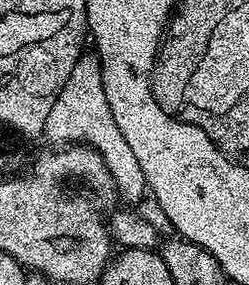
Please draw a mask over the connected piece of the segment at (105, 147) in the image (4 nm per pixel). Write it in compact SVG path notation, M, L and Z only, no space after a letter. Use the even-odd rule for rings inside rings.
M84 53L76 58L73 69L68 72L65 85L60 87L57 100L51 103L49 116L43 120L44 138L49 139L53 145L82 145L93 148L105 161L114 179L118 196L135 205L142 195L146 194L147 182L141 170L141 163L133 154L133 149L129 146L129 141L121 134L121 129L117 128L117 123L113 119L113 113L105 96L104 78L101 77L100 61L96 54Z

